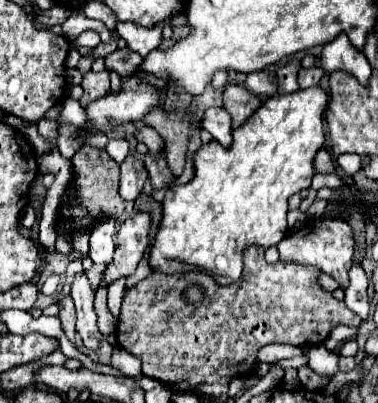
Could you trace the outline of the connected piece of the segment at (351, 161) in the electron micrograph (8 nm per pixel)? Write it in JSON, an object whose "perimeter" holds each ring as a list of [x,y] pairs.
{"perimeter":[[[343,154],[337,158],[339,166],[349,176],[353,176],[361,169],[361,157],[355,154]]]}

